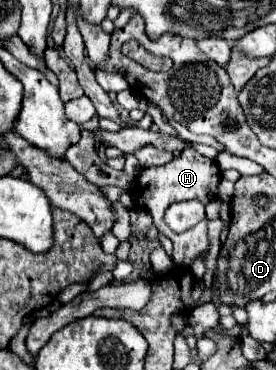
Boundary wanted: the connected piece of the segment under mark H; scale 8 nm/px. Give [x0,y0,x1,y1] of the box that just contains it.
[130,149,220,215]

